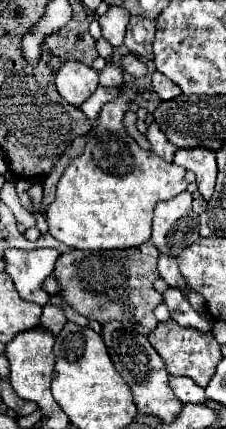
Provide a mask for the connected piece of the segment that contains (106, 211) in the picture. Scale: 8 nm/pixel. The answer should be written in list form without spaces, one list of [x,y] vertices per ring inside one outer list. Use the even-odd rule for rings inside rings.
[[[130,82],[120,86],[120,96],[106,102],[86,140],[84,154],[62,174],[56,198],[46,210],[48,232],[70,248],[112,250],[140,246],[150,238],[154,206],[186,190],[182,166],[164,162],[158,154],[142,150],[124,128],[124,114],[134,102],[138,88]]]

